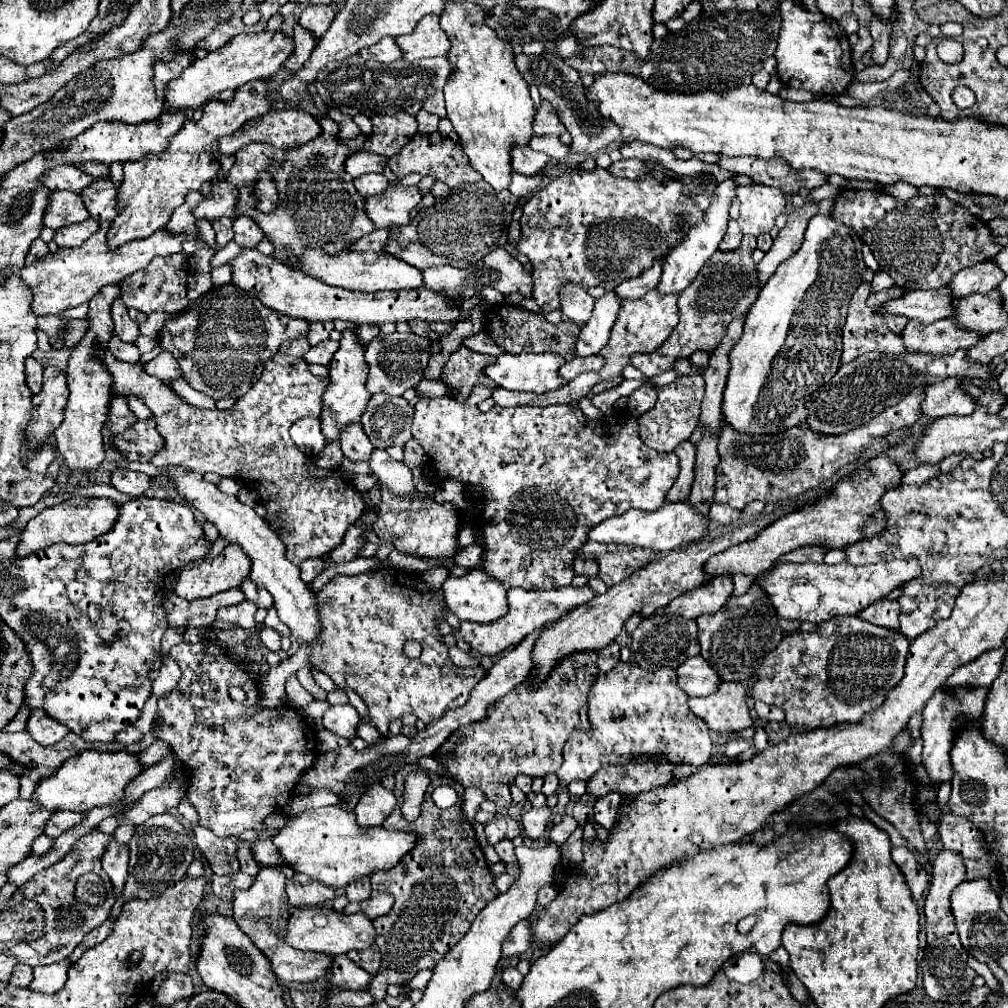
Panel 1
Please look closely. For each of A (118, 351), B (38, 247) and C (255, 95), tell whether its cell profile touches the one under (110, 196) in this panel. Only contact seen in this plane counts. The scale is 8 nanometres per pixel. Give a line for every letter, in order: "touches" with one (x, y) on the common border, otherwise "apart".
A: apart
B: apart
C: touches (116, 204)

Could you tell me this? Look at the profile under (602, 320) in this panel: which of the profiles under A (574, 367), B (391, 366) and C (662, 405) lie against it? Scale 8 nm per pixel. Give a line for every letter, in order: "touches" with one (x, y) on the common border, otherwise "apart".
A: touches (587, 356)
B: apart
C: apart

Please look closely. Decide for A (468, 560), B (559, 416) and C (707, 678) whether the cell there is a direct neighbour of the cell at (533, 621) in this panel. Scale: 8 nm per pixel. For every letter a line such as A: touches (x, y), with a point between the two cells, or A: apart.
A: apart
B: touches (538, 589)
C: apart

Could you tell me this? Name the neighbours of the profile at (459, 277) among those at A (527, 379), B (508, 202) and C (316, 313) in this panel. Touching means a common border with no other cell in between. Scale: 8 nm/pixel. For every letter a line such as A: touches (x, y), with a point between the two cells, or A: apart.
A: apart
B: touches (462, 268)
C: touches (443, 289)

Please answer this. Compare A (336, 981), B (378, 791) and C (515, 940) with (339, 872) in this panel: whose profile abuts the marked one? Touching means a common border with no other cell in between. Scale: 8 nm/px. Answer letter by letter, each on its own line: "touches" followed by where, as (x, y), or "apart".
A: apart
B: touches (363, 825)
C: apart

